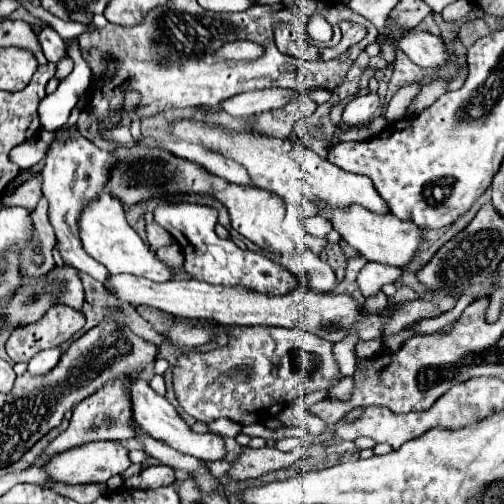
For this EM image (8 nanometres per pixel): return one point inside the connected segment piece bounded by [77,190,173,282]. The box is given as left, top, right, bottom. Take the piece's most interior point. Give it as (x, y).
(103, 231)

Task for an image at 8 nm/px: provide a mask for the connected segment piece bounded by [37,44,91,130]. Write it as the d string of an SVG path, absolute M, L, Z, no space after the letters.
M73 44L69 48L69 54L77 54L73 72L67 78L63 78L59 82L59 88L53 94L47 94L37 108L39 118L41 118L41 126L45 130L59 130L67 122L67 118L69 118L71 110L75 108L79 96L87 90L87 86L91 82L91 78L89 78L91 68L81 58L79 46Z

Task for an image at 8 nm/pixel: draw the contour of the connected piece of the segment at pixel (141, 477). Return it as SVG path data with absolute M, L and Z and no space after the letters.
M149 466L141 470L137 476L125 480L127 488L161 488L175 480L175 472L171 466Z

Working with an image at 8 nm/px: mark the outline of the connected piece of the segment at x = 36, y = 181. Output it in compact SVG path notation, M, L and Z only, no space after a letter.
M41 172L35 174L33 178L29 178L27 182L23 182L13 196L3 196L1 202L3 206L25 206L29 210L33 210L33 206L37 206L37 202L41 200L43 192L41 192L41 186L43 186L43 176Z

